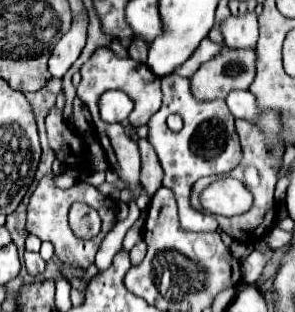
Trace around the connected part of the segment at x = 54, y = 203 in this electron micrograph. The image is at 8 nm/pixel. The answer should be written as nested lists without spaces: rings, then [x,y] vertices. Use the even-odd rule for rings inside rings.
[[[43,177],[37,185],[37,189],[33,191],[31,199],[29,199],[29,207],[27,207],[27,231],[35,237],[39,237],[41,241],[51,241],[53,247],[55,247],[55,255],[59,257],[61,263],[73,267],[73,269],[87,269],[89,265],[93,265],[95,261],[95,253],[103,241],[103,237],[109,233],[111,229],[111,221],[115,219],[115,201],[111,197],[105,197],[101,195],[93,185],[89,183],[83,183],[83,181],[77,181],[71,189],[57,189],[53,185],[53,177]],[[75,201],[81,201],[81,203],[87,203],[91,205],[99,215],[101,215],[101,221],[103,221],[103,227],[101,227],[101,233],[95,237],[95,239],[89,239],[89,241],[83,241],[83,239],[77,239],[69,227],[69,219],[67,219],[67,213],[69,213],[69,207],[71,203]]]

